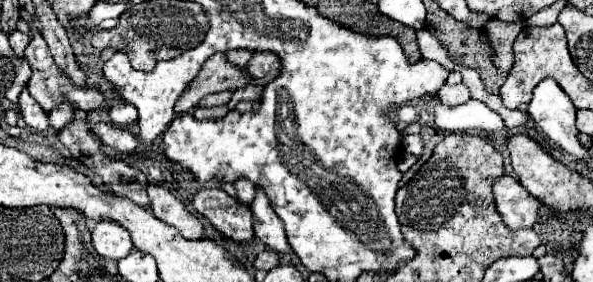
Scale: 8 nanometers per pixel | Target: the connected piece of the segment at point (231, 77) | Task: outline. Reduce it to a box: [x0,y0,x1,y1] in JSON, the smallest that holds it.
[175,53,249,113]

